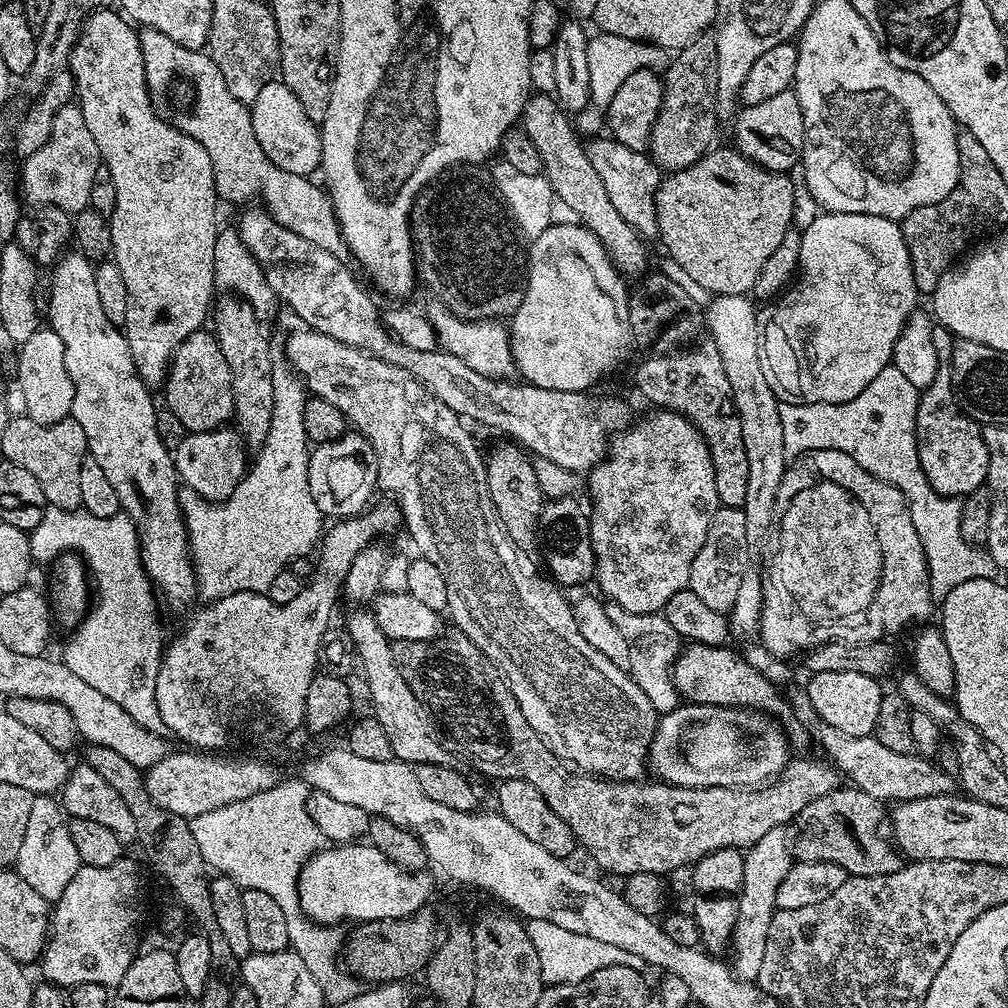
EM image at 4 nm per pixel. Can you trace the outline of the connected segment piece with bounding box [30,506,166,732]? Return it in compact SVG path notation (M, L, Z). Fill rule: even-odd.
M51 506L45 507L42 522L31 532L32 541L30 550L33 561L55 561L56 557L65 553L78 554L83 560L85 569L90 577L91 587L94 589L94 599L90 607L84 613L83 620L75 625L72 637L64 648L62 659L78 678L90 682L94 690L106 694L106 698L112 698L134 722L143 724L146 730L160 732L164 728L162 718L158 714L158 702L154 698L158 670L166 655L166 636L156 621L157 593L152 582L140 563L140 539L136 533L134 522L123 512L114 514L110 518L94 518L83 510L62 510Z

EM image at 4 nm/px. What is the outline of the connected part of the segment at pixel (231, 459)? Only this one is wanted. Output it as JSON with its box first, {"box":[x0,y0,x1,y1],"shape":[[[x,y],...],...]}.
{"box":[174,426,246,502],"shape":[[[221,426],[212,432],[193,432],[174,449],[174,463],[179,479],[184,480],[189,489],[206,500],[219,502],[225,500],[240,484],[246,471],[244,464],[246,445],[240,439],[239,431]]]}

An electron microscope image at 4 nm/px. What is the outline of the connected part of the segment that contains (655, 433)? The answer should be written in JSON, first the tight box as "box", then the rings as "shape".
{"box":[587,410,722,614],"shape":[[[652,410],[645,420],[638,424],[629,423],[623,430],[617,431],[610,440],[610,454],[587,473],[588,492],[592,495],[592,508],[590,507],[590,534],[596,555],[595,583],[600,583],[600,588],[609,597],[611,603],[622,606],[630,614],[659,613],[678,594],[678,590],[688,587],[690,566],[694,566],[694,558],[698,558],[698,550],[702,550],[702,542],[706,542],[706,530],[710,530],[710,518],[722,506],[718,498],[718,489],[714,487],[714,462],[710,450],[704,441],[704,435],[698,431],[687,418],[678,412],[667,410]]]}

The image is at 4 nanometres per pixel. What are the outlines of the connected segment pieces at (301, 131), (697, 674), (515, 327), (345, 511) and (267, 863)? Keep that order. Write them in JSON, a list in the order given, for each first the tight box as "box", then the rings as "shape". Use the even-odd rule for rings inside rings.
[{"box":[249,80,321,177],"shape":[[[273,80],[262,86],[262,91],[252,101],[249,112],[258,144],[279,169],[309,177],[315,169],[317,171],[321,167],[319,127],[307,117],[306,110],[283,81]]]},{"box":[672,643,790,718],"shape":[[[689,643],[681,651],[672,667],[672,680],[676,683],[677,693],[689,704],[713,704],[727,708],[746,708],[762,712],[773,718],[780,718],[790,708],[789,701],[780,697],[777,685],[769,680],[740,653],[729,646],[706,646]]]},{"box":[510,223,634,392],"shape":[[[551,223],[542,234],[531,241],[528,250],[528,289],[524,291],[522,306],[518,306],[514,319],[510,324],[510,335],[512,338],[512,356],[516,361],[519,375],[525,381],[539,388],[546,390],[566,390],[567,392],[588,392],[603,378],[607,372],[612,372],[628,356],[628,351],[633,351],[634,343],[632,339],[630,314],[622,306],[629,303],[629,289],[624,289],[621,273],[617,272],[612,261],[608,259],[608,254],[599,242],[594,243],[592,231],[585,228],[583,224],[556,225]]]},{"box":[308,434,378,518],"shape":[[[345,434],[337,440],[315,445],[308,458],[310,494],[314,502],[318,502],[318,510],[328,518],[360,515],[369,507],[372,491],[378,488],[378,458],[372,443],[361,434],[352,435]]]},{"box":[189,778,362,1006],"shape":[[[302,778],[283,779],[270,790],[262,790],[245,800],[230,802],[206,814],[193,816],[189,824],[207,867],[213,867],[215,873],[238,882],[242,889],[262,890],[278,902],[279,909],[285,914],[291,951],[306,962],[307,969],[324,992],[325,1001],[339,1006],[359,995],[362,984],[341,965],[341,969],[336,965],[336,959],[342,956],[342,936],[340,940],[337,929],[317,924],[300,909],[300,870],[322,848],[320,831],[308,813],[305,784]]]}]

